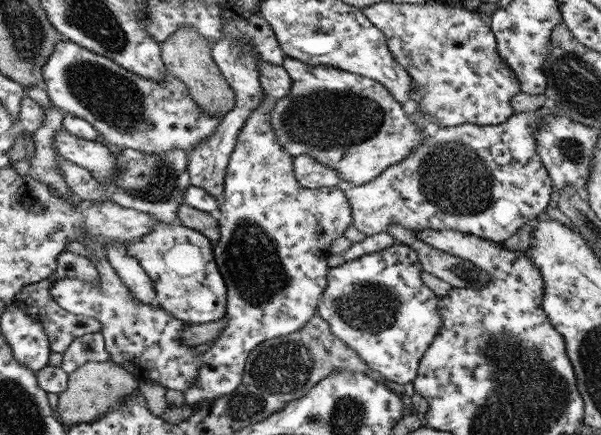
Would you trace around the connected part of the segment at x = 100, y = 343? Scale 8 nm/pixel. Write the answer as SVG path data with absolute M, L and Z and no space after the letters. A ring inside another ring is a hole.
M101 332L86 333L74 339L62 356L60 367L68 374L88 361L106 362L110 359Z

